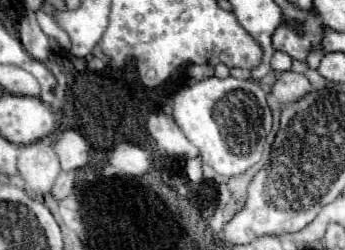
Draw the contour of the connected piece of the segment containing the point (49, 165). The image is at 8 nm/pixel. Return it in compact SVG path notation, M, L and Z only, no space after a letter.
M45 140L21 146L17 168L27 186L39 194L49 194L61 172L59 158Z

